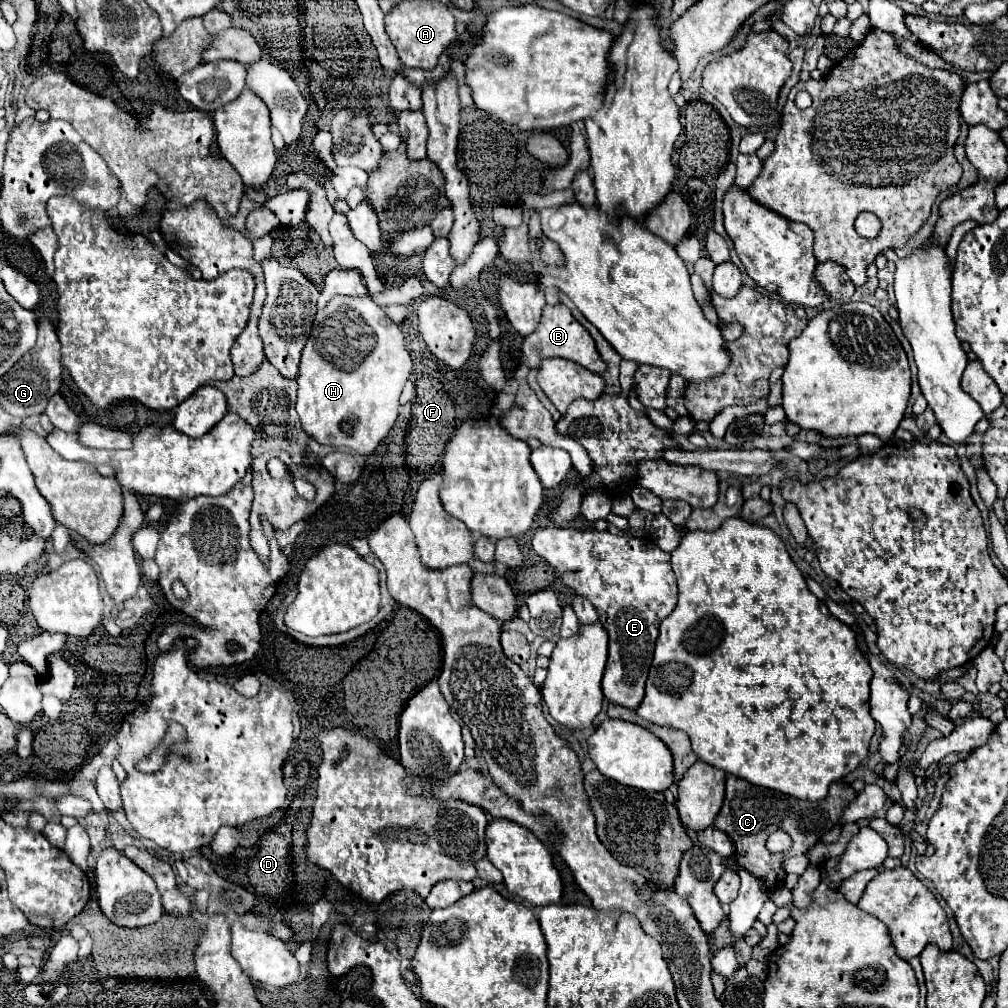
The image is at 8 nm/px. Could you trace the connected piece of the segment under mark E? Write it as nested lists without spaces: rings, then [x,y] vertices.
[[[541,528],[533,536],[533,550],[543,556],[561,576],[561,582],[575,590],[577,596],[589,600],[597,614],[599,622],[609,634],[609,658],[603,676],[603,696],[619,706],[637,708],[645,694],[645,680],[653,660],[655,640],[659,636],[659,624],[669,616],[677,604],[677,582],[671,570],[671,556],[663,552],[655,540],[637,538],[631,532],[609,534],[597,532],[595,528],[577,530],[577,528]]]

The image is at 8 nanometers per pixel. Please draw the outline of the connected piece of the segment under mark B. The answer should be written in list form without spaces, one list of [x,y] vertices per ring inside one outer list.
[[[547,304],[543,308],[541,314],[541,322],[535,328],[535,332],[531,332],[531,336],[525,336],[523,346],[521,346],[521,362],[527,368],[539,368],[539,364],[547,358],[565,358],[571,360],[575,364],[581,364],[583,368],[595,372],[595,374],[603,374],[605,372],[605,362],[601,360],[595,342],[591,338],[591,334],[573,318],[571,310],[563,304]]]

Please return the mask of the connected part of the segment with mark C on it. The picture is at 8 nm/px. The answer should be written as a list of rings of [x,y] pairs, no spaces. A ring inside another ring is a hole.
[[[729,774],[727,776],[727,794],[725,794],[725,800],[723,800],[715,826],[725,830],[729,834],[729,838],[733,840],[735,860],[737,860],[739,868],[755,874],[761,880],[765,892],[771,894],[785,886],[787,872],[783,868],[783,860],[797,856],[797,854],[805,854],[809,848],[813,848],[823,838],[825,832],[829,832],[833,826],[839,826],[843,810],[847,808],[847,804],[853,798],[855,798],[855,790],[843,780],[833,782],[829,786],[827,798],[823,798],[819,802],[805,802],[805,800],[799,800],[799,798],[793,798],[793,796],[787,796],[781,792],[753,786],[747,780]],[[775,830],[785,830],[793,838],[793,846],[789,852],[785,852],[785,854],[767,852],[765,840]]]

